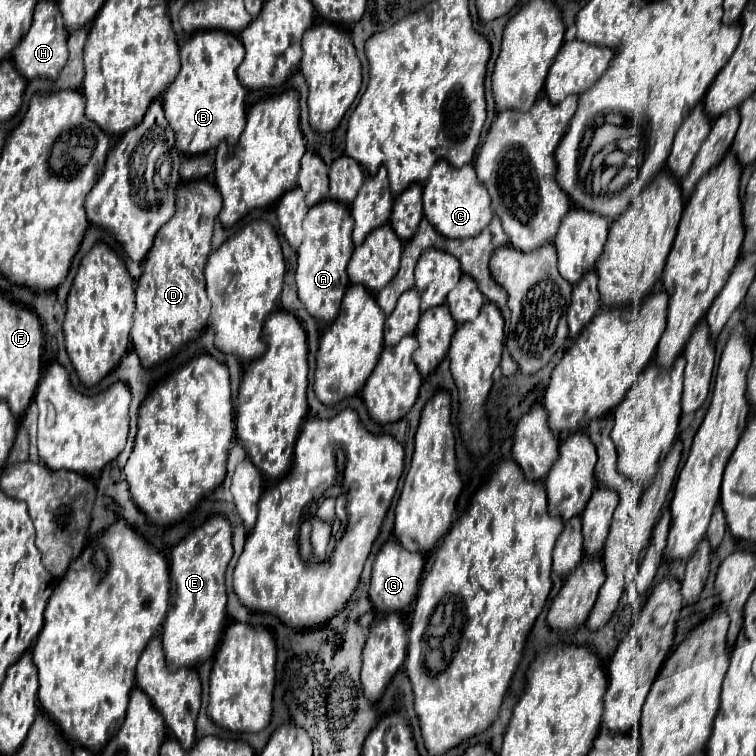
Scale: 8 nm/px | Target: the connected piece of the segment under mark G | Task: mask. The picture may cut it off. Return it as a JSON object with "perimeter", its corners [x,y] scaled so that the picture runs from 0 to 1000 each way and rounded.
{"perimeter":[[[519,709],[497,733],[495,749],[492,749],[492,770],[489,770],[489,794],[500,810],[532,810],[545,796],[553,767],[561,749],[561,733],[556,728],[542,730],[529,720],[524,709]]]}

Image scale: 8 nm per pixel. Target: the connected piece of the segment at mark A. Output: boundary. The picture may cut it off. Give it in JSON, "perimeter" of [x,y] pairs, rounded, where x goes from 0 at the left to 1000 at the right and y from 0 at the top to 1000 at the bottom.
{"perimeter":[[[426,265],[413,272],[402,288],[402,317],[394,328],[394,354],[392,354],[392,378],[394,394],[410,418],[439,426],[450,410],[450,397],[460,381],[458,349],[466,339],[466,283],[463,275],[447,265]]]}

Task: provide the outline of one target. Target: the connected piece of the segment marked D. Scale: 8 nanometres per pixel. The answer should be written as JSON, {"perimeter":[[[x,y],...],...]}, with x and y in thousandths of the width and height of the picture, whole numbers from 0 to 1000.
{"perimeter":[[[275,238],[241,241],[233,251],[233,280],[209,304],[204,323],[188,347],[188,365],[180,373],[180,413],[175,431],[175,458],[188,484],[204,484],[233,468],[233,463],[259,447],[275,429],[278,405],[270,370],[270,349],[280,331],[278,315],[283,291],[294,275],[294,259]]]}

